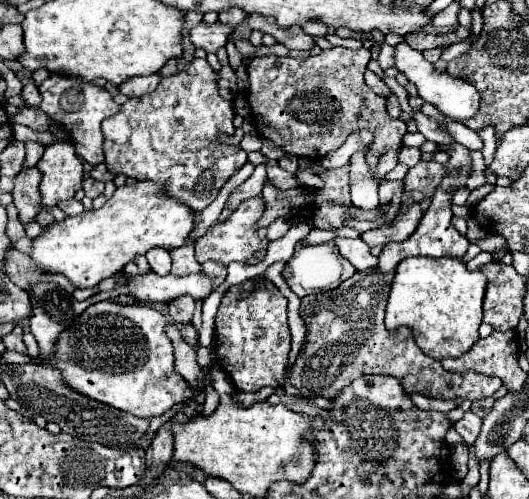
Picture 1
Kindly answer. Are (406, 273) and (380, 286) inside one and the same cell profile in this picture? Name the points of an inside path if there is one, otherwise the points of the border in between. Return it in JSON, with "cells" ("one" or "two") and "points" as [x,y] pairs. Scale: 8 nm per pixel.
{"cells":"two","points":[[386,326],[385,310],[390,296],[393,278],[396,274],[396,269],[398,268],[398,265],[404,259],[408,259],[408,257],[442,257]]}

